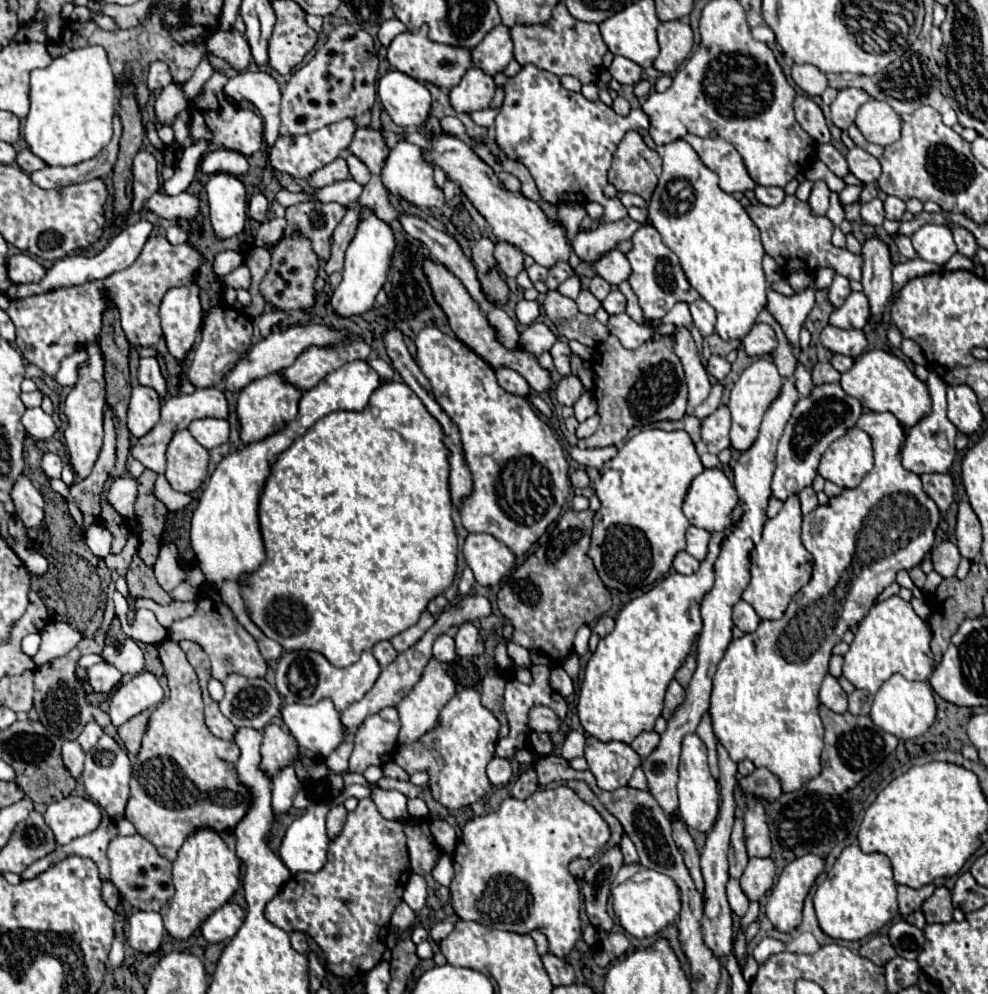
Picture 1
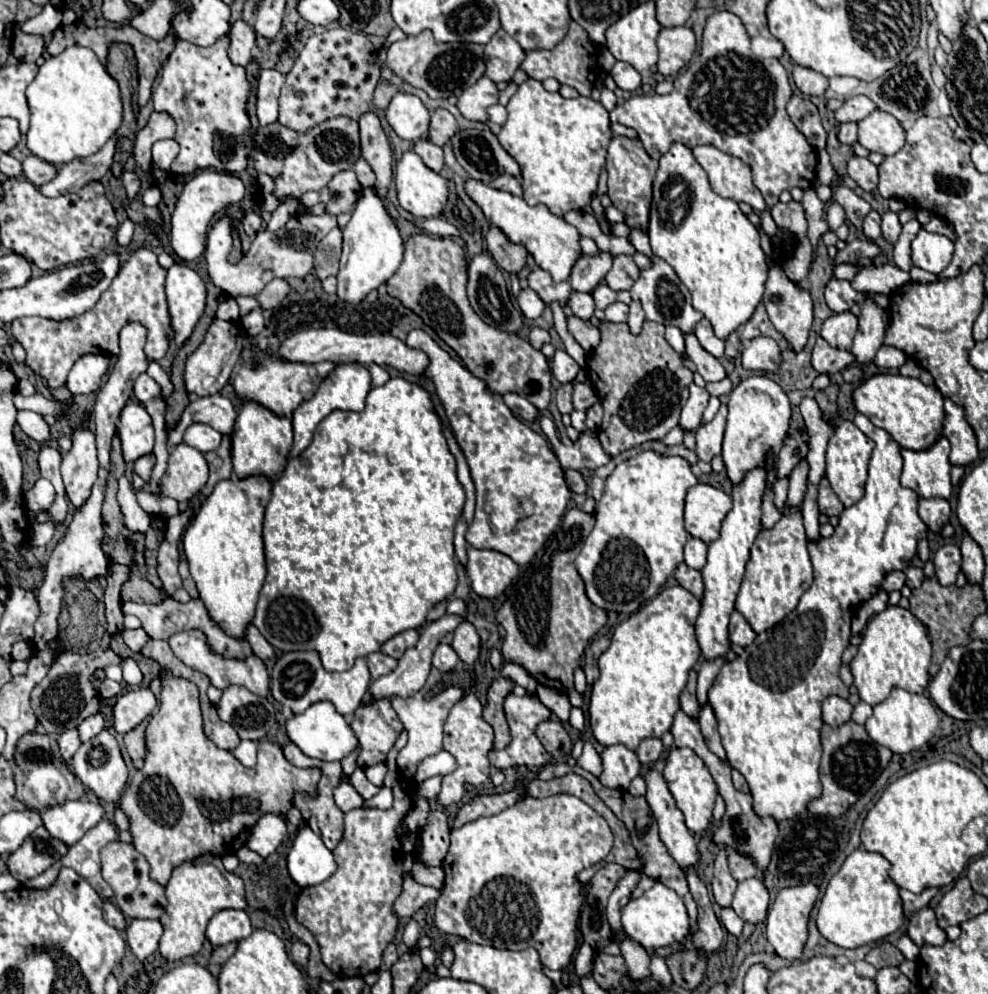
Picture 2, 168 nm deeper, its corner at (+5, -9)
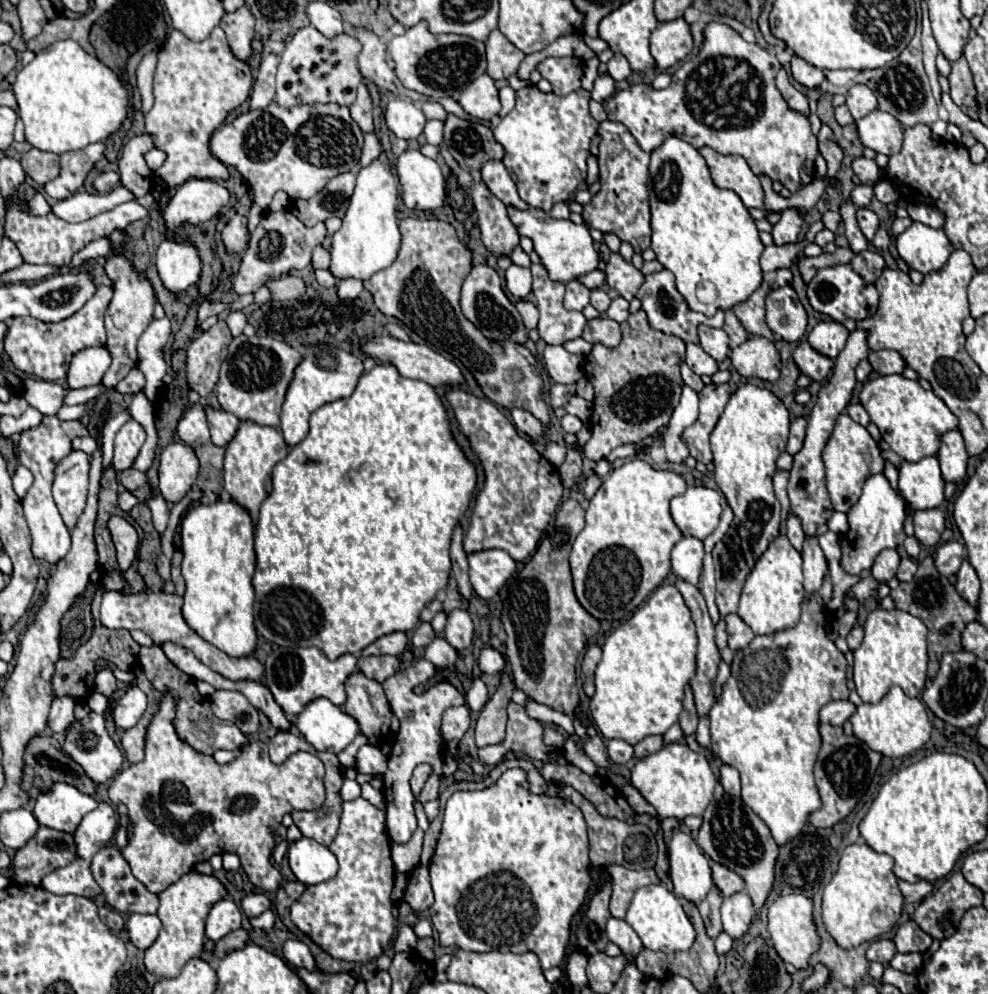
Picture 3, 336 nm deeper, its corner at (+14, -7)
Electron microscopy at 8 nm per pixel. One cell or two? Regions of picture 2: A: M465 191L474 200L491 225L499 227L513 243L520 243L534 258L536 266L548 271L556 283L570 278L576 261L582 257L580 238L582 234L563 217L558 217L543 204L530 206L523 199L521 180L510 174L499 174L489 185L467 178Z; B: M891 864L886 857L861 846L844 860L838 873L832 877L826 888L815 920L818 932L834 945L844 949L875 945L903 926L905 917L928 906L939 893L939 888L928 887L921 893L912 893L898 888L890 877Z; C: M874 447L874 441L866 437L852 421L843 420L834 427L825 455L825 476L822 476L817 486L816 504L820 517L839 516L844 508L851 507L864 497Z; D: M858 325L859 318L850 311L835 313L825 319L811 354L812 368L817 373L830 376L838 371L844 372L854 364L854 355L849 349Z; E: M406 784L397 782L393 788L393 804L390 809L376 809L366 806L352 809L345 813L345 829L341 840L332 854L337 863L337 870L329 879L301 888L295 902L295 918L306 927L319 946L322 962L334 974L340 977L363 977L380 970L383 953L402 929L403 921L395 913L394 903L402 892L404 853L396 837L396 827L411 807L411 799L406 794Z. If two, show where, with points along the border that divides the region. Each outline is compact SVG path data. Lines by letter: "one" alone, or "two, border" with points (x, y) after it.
A: two, border (488, 186), (505, 190), (522, 196)
B: two, border (899, 888), (898, 891), (905, 916)
C: two, border (825, 476), (831, 489), (844, 507)
D: two, border (819, 336), (833, 347), (848, 350)
E: one

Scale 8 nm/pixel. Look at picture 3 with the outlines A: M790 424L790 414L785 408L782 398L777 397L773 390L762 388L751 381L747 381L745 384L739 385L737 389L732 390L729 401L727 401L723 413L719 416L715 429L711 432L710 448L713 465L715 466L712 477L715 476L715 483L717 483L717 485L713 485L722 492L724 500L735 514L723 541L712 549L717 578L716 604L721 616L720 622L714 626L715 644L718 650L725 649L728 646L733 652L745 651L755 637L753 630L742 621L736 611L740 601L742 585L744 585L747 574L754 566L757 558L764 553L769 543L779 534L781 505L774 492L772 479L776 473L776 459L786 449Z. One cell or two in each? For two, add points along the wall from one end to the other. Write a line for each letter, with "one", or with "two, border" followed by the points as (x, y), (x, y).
A: two, border (735, 614), (730, 613), (723, 619), (728, 645)

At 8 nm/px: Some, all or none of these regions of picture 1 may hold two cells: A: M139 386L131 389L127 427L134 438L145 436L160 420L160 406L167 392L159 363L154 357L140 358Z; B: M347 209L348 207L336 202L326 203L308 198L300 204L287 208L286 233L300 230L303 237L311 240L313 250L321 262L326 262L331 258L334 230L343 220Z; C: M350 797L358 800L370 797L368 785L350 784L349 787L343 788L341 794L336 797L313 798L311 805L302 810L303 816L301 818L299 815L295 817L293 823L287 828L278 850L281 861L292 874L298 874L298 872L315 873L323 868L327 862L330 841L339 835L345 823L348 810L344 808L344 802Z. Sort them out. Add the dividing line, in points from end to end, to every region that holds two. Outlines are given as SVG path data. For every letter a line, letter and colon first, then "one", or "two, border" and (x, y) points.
A: two, border (139, 385), (148, 385), (153, 388), (161, 400)
B: one
C: two, border (343, 805), (339, 804), (333, 807), (326, 814), (325, 831), (330, 840)

